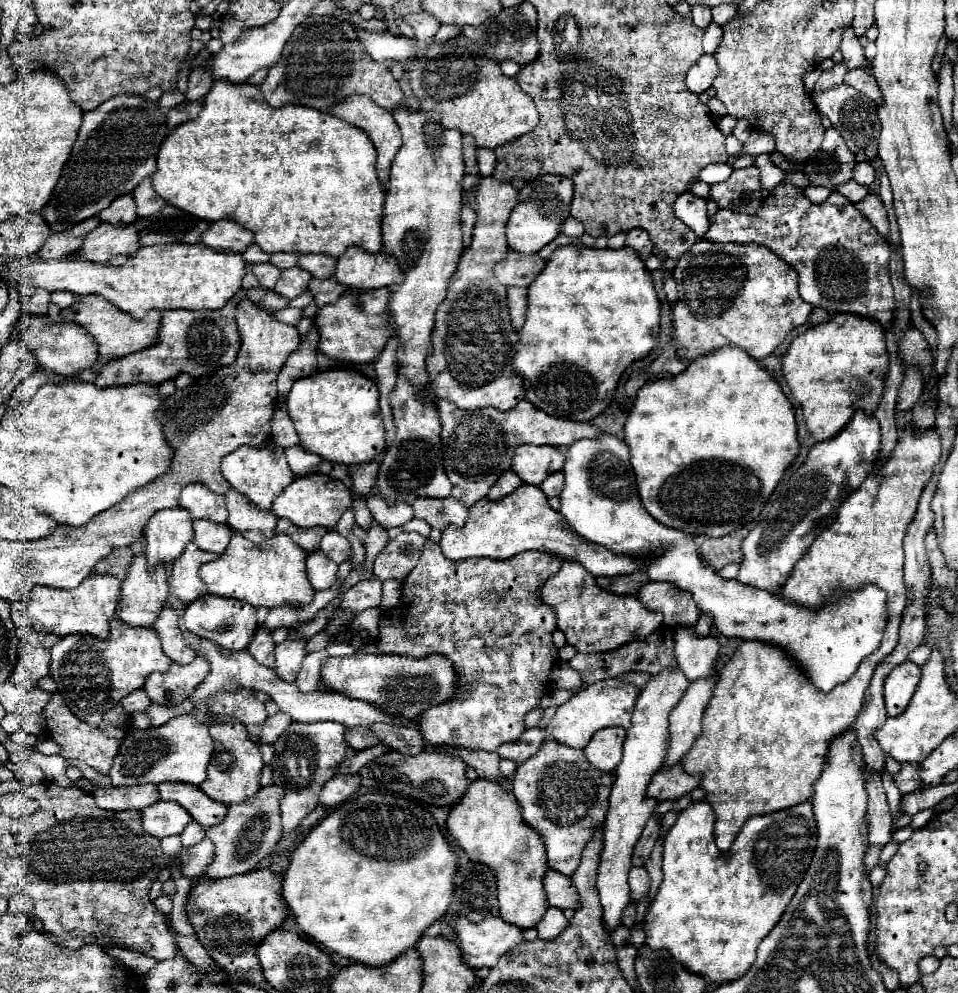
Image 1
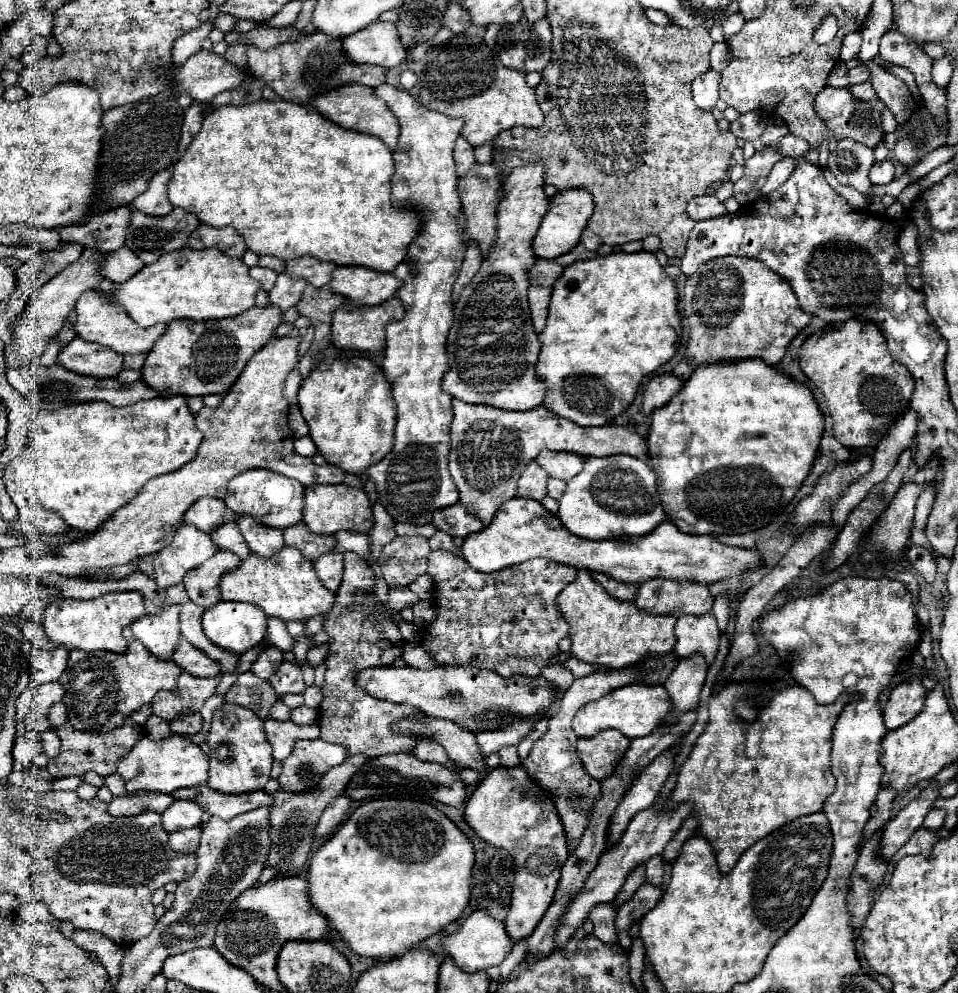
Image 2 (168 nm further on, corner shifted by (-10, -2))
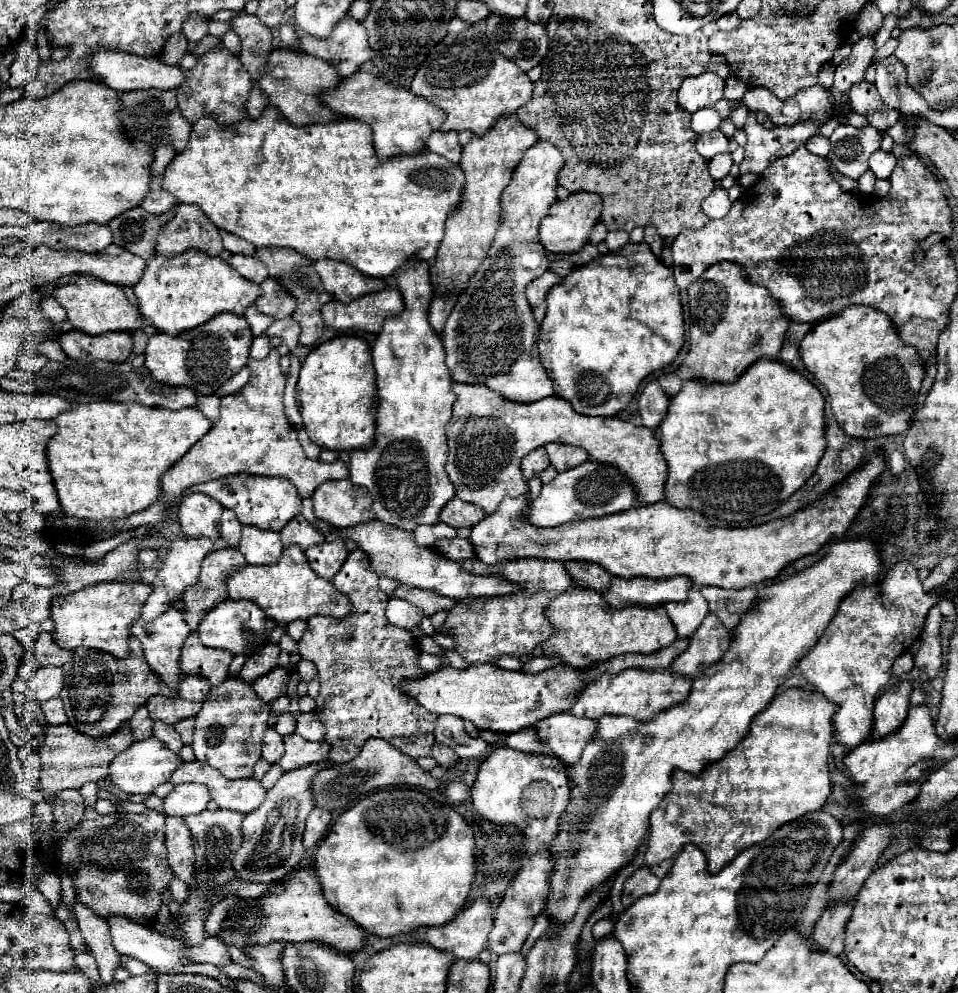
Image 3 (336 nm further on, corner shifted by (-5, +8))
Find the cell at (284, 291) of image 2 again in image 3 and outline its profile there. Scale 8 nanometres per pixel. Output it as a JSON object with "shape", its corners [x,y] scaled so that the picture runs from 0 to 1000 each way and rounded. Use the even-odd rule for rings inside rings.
{"shape":[[[281,280],[272,286],[272,300],[268,302],[268,312],[272,316],[279,316],[279,318],[285,318],[287,322],[293,322],[297,318],[304,318],[310,310],[310,304],[308,300],[304,300],[291,286],[289,282]]]}

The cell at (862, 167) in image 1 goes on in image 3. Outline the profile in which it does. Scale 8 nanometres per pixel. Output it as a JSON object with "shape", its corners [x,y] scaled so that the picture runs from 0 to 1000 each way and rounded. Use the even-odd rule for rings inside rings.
{"shape":[[[915,151],[915,155],[911,155],[907,159],[907,169],[909,173],[915,177],[915,179],[928,179],[932,169],[934,169],[934,155],[932,153],[922,153],[922,151]]]}

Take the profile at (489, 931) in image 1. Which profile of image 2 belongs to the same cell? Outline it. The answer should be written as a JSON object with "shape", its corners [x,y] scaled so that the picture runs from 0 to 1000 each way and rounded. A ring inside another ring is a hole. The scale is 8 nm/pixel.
{"shape":[[[497,916],[493,918],[484,928],[482,933],[470,941],[466,947],[463,947],[463,955],[466,955],[466,961],[474,965],[474,969],[484,977],[484,979],[501,979],[501,977],[507,977],[511,973],[522,973],[526,969],[526,965],[534,959],[537,955],[537,949],[532,947],[532,943],[528,943],[528,935],[526,935],[526,928],[522,926],[516,926],[511,922],[507,922],[505,918]]]}

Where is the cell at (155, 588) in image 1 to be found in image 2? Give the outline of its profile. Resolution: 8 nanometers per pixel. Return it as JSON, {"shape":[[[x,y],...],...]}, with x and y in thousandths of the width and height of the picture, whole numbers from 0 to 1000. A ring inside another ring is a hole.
{"shape":[[[177,608],[163,618],[152,618],[136,628],[140,640],[165,663],[177,663],[186,642],[186,608]]]}

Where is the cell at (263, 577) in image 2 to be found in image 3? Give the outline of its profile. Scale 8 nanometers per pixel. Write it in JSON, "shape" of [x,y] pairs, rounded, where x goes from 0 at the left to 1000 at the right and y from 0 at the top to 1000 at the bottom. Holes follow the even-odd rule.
{"shape":[[[312,550],[297,552],[291,566],[285,568],[285,570],[262,570],[262,568],[258,568],[254,574],[245,576],[237,584],[237,592],[239,592],[239,602],[243,602],[243,604],[262,604],[262,606],[270,608],[272,614],[291,628],[302,628],[306,624],[323,624],[325,620],[331,620],[331,618],[346,620],[346,622],[360,622],[366,616],[364,602],[360,602],[360,598],[356,598],[343,584],[333,582],[325,574],[325,570],[323,570],[323,566],[320,566],[320,562],[318,562],[318,558]]]}

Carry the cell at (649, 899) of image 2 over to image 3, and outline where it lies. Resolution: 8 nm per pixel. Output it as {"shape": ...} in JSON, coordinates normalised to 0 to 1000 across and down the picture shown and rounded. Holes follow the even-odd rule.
{"shape":[[[667,874],[663,876],[652,892],[650,892],[650,898],[648,900],[648,908],[652,915],[661,910],[666,904],[682,900],[686,894],[688,894],[688,884],[684,880],[677,878],[677,874]]]}

